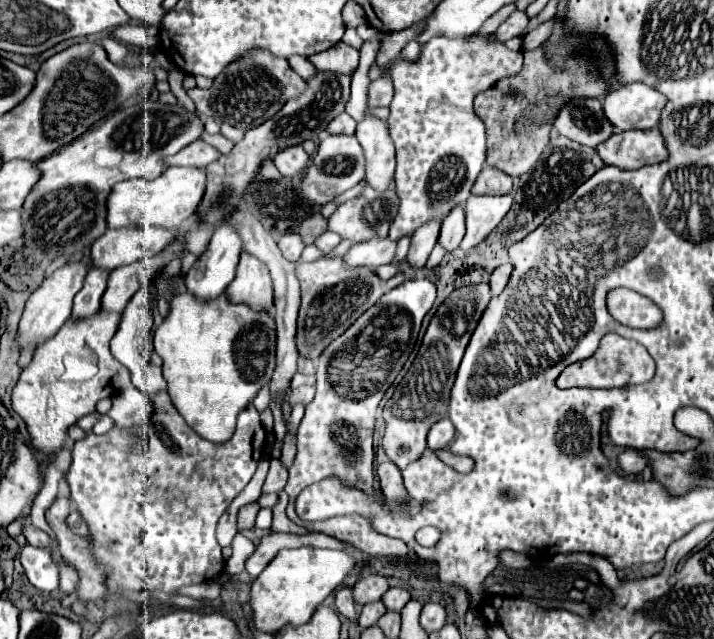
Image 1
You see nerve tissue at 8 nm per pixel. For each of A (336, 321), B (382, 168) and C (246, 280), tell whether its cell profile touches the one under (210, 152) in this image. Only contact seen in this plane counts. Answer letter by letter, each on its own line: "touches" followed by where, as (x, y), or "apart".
A: apart
B: apart
C: apart

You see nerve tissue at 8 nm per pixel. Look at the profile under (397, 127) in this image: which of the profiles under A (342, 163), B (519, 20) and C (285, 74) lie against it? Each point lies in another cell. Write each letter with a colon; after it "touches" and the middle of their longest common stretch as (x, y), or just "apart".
A: apart
B: touches (498, 39)
C: apart

